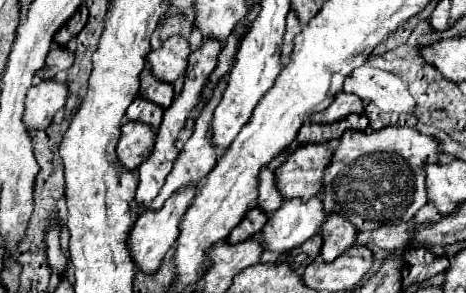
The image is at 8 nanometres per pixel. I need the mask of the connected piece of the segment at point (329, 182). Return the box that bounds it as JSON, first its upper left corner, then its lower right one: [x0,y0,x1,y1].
[324,127,440,231]

